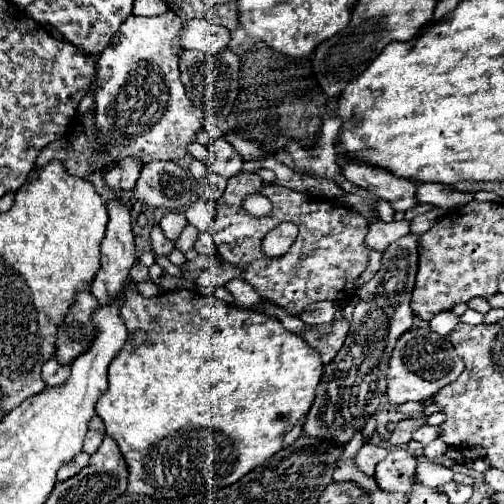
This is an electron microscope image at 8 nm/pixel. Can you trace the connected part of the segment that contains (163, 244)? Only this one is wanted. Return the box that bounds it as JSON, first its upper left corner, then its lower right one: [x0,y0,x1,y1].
[151,226,175,256]

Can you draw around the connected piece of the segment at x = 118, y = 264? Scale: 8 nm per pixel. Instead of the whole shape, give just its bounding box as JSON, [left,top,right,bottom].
[91,200,135,302]

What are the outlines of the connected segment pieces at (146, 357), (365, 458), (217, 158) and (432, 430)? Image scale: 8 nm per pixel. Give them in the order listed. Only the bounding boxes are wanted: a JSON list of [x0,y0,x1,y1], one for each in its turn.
[[97,290,321,498],[353,444,387,476],[209,138,243,178],[413,426,441,444]]

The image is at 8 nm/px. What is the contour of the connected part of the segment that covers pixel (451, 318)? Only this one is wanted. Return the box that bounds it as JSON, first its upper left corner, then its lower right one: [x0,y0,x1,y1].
[429,310,459,336]

